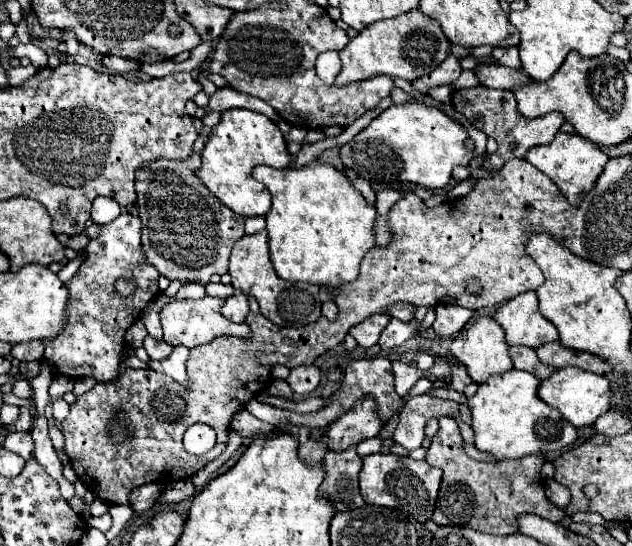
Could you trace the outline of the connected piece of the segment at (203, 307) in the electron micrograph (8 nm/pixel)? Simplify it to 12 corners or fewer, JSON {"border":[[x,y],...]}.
{"border":[[222,298],[172,300],[164,340],[194,348],[216,336],[246,338],[248,324],[222,316]]}

